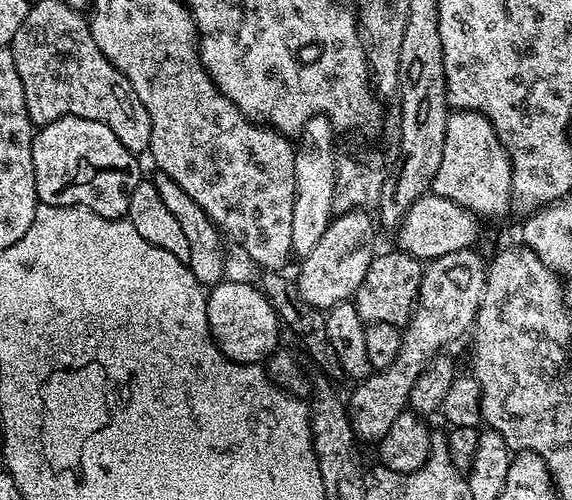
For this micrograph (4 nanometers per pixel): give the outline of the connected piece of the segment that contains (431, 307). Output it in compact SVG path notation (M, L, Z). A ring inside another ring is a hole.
M470 247L451 251L424 266L417 305L413 309L413 317L404 326L395 363L352 386L353 432L362 442L377 443L383 435L387 435L391 423L395 423L395 419L406 412L411 391L430 361L438 356L439 351L448 350L445 348L452 341L459 340L468 329L470 332L474 328L487 274L486 262L481 262L481 257L475 250L476 248Z

